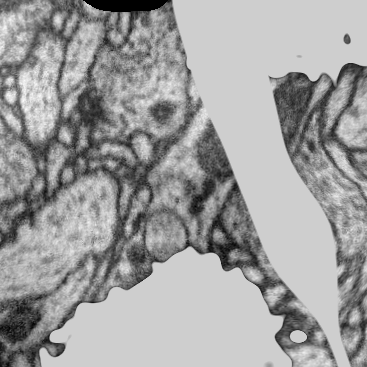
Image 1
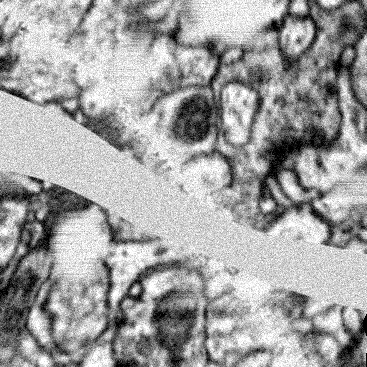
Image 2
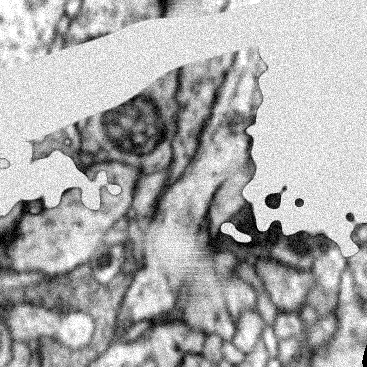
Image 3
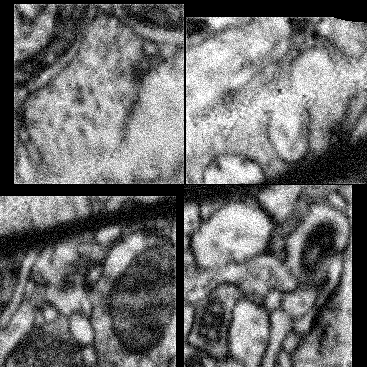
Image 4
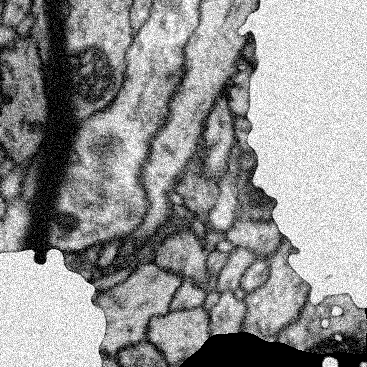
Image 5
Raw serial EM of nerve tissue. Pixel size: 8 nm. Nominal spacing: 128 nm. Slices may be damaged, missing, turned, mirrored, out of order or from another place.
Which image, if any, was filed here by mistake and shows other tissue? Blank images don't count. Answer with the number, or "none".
none

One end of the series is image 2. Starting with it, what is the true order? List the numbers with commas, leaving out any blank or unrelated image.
2, 4, 1, 5, 3

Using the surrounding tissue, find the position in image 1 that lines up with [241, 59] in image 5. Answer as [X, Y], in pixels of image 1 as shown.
[366, 75]

